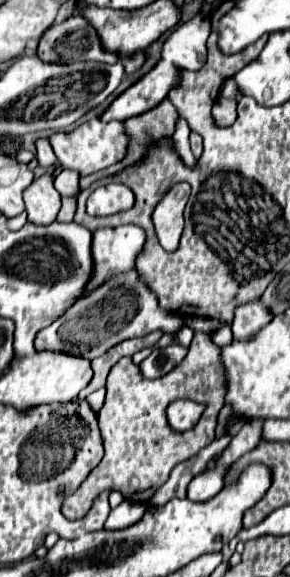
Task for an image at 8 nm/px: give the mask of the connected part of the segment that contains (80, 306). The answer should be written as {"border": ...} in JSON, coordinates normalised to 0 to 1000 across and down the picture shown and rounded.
{"border":[[[441,470],[414,477],[414,484],[386,484],[386,490],[359,490],[359,497],[338,497],[317,511],[297,511],[290,518],[262,522],[207,553],[193,553],[179,563],[145,570],[124,588],[117,588],[117,605],[124,608],[200,608],[255,619],[290,619],[290,622],[331,622],[359,615],[372,605],[393,598],[462,588],[462,584],[497,584],[510,574],[559,570],[566,577],[600,577],[628,567],[628,556],[552,536],[538,529],[538,511],[483,490],[469,470]]]}

